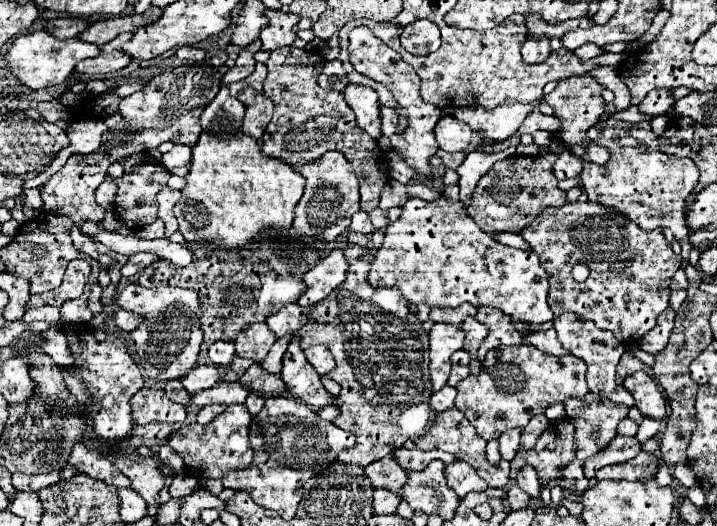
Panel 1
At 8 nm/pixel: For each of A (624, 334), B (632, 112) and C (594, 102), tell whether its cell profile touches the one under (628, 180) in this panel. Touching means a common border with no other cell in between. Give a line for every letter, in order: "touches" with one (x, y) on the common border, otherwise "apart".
A: touches (624, 215)
B: touches (631, 121)
C: touches (606, 149)

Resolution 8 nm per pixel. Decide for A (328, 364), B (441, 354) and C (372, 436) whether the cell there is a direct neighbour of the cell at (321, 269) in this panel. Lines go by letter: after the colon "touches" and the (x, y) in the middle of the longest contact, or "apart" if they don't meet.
A: apart
B: apart
C: touches (339, 283)

